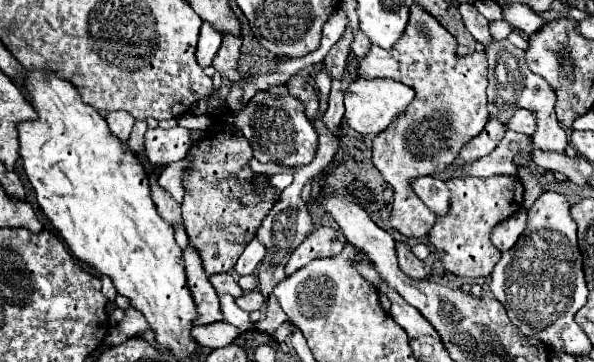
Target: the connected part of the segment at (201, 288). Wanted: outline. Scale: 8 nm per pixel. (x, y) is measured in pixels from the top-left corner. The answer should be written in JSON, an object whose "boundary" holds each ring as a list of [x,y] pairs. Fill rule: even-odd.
{"boundary":[[[188,244],[184,248],[184,260],[186,260],[186,278],[188,278],[188,286],[192,290],[194,302],[198,306],[200,318],[196,320],[198,324],[212,324],[212,322],[222,322],[222,310],[220,310],[220,300],[216,290],[212,288],[208,274],[202,268],[202,260],[198,256],[198,250]]]}

